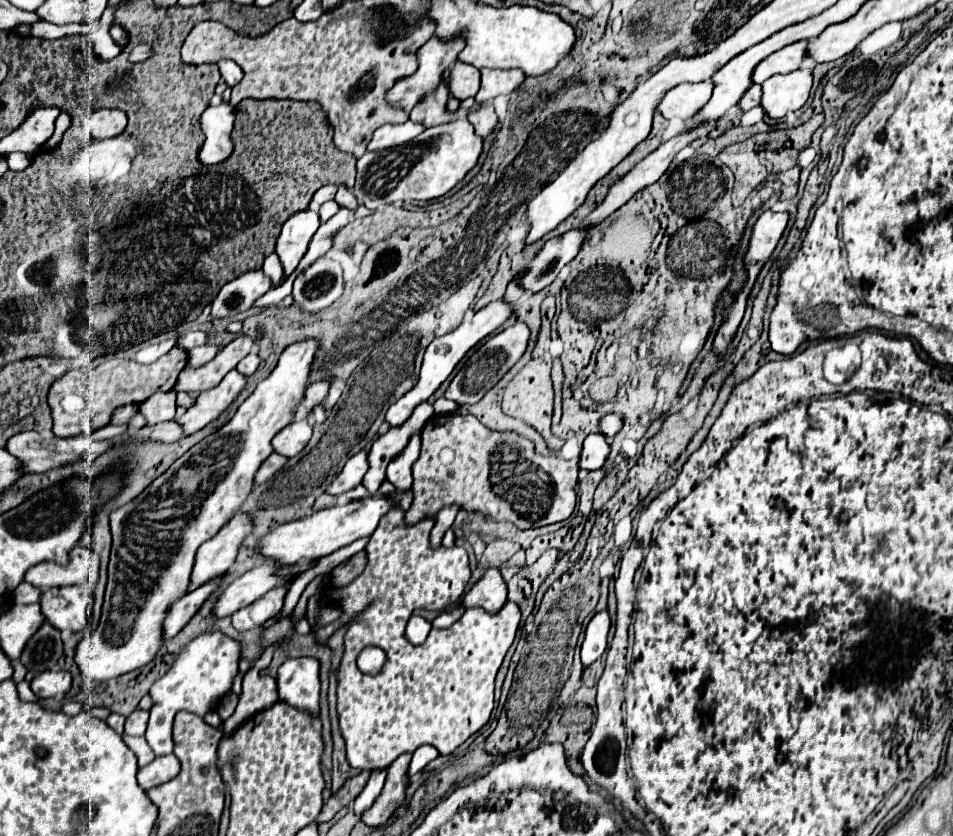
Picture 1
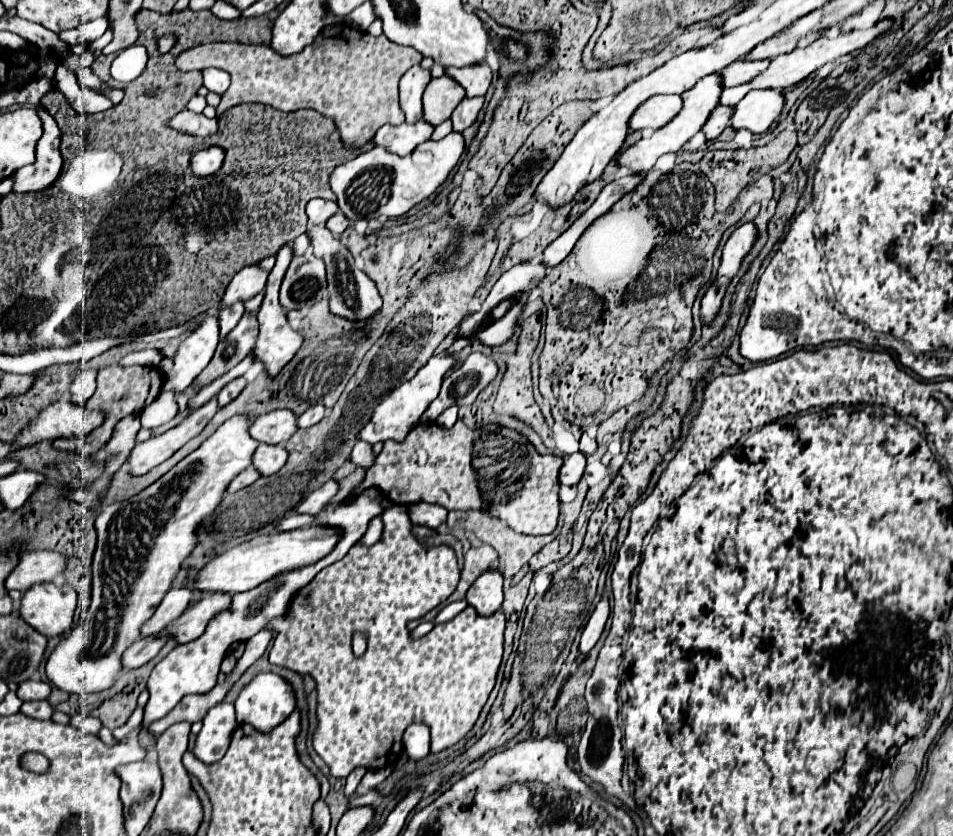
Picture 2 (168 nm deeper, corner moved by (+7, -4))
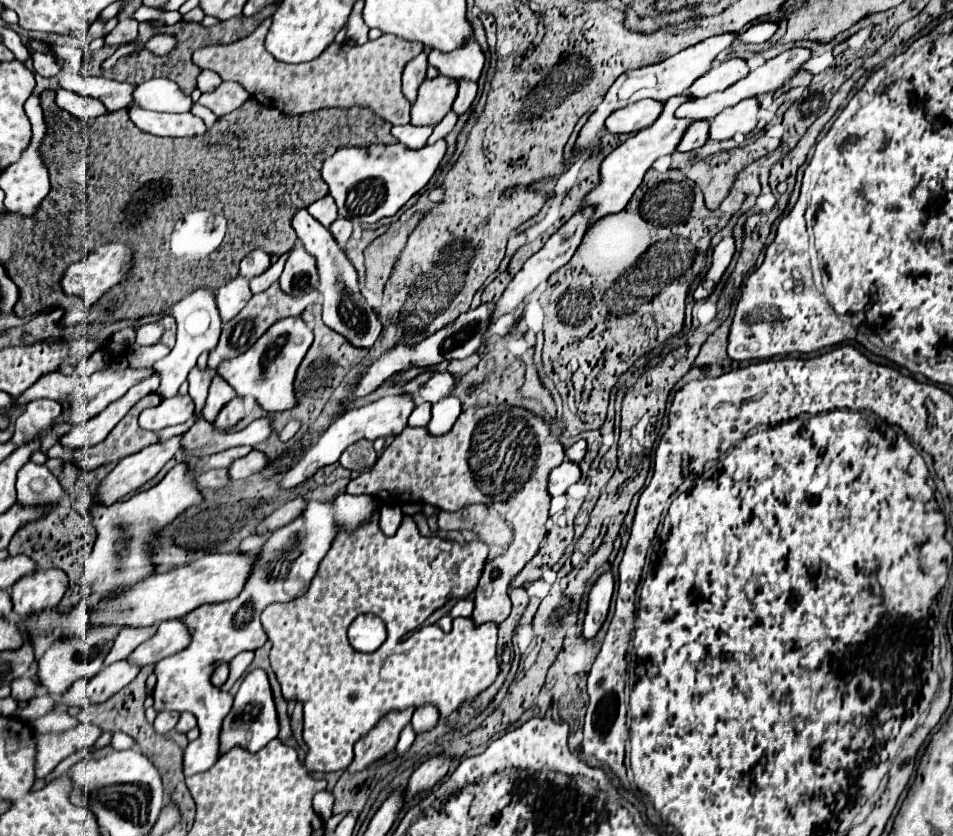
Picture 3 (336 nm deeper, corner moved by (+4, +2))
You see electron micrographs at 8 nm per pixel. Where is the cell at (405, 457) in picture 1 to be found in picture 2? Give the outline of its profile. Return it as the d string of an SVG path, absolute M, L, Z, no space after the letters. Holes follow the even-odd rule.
M440 351L436 355L430 357L430 361L404 385L400 385L398 389L394 389L376 409L374 409L374 415L370 419L368 425L362 427L360 431L360 439L368 441L368 443L378 443L378 441L404 441L404 437L410 433L410 429L418 423L420 415L424 413L424 409L430 405L430 401L434 401L434 397L438 395L440 391L440 383L446 375L448 369L452 369L458 361L458 353L448 353L446 351ZM408 407L408 409L406 409Z

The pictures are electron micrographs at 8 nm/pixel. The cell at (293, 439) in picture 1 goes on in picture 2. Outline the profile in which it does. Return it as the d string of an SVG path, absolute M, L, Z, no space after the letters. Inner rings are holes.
M260 443L254 453L254 467L262 475L274 475L284 467L286 459L288 459L288 449L284 445Z

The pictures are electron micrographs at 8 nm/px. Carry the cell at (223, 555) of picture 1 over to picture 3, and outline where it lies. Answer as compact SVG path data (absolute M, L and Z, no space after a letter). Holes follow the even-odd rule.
M147 627L147 629L127 629L127 631L119 631L117 637L113 639L113 647L111 651L107 653L105 657L105 667L115 663L115 661L121 661L121 659L127 659L127 655L131 655L131 651L141 645L143 641L147 641L153 631L157 627Z

